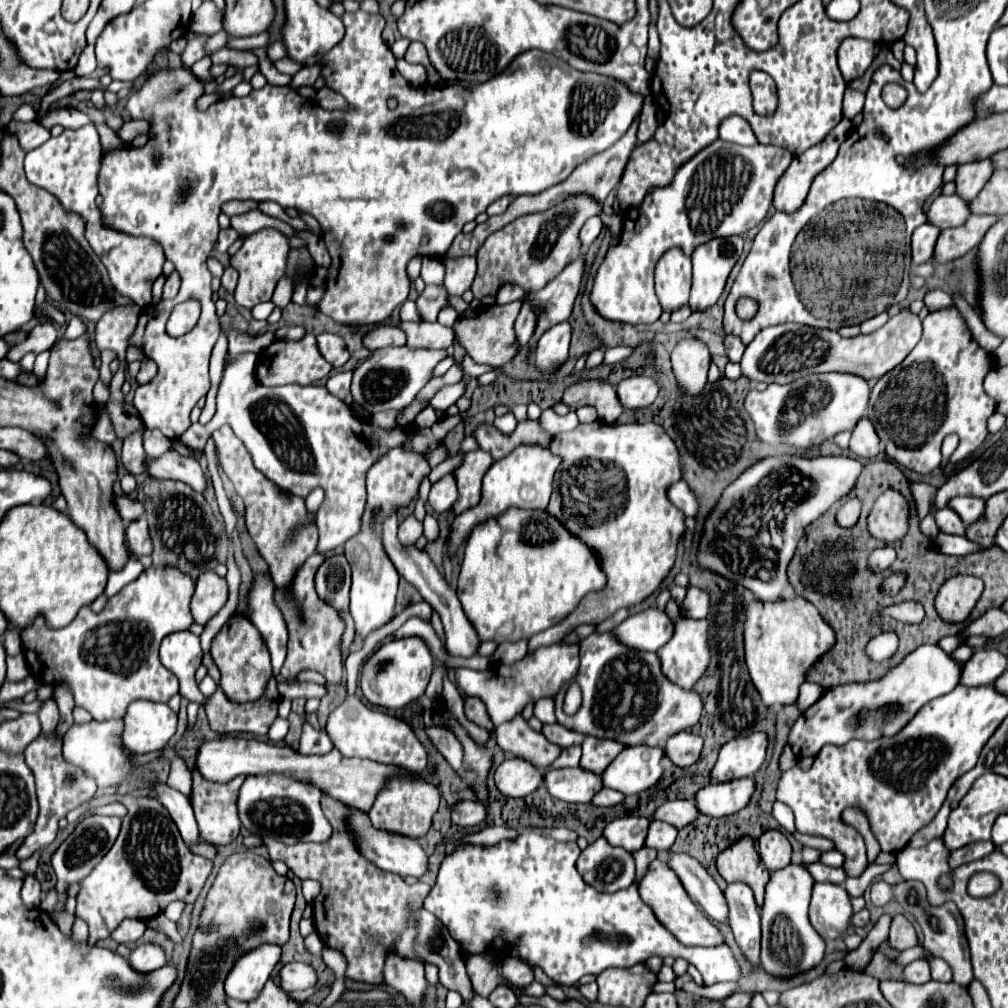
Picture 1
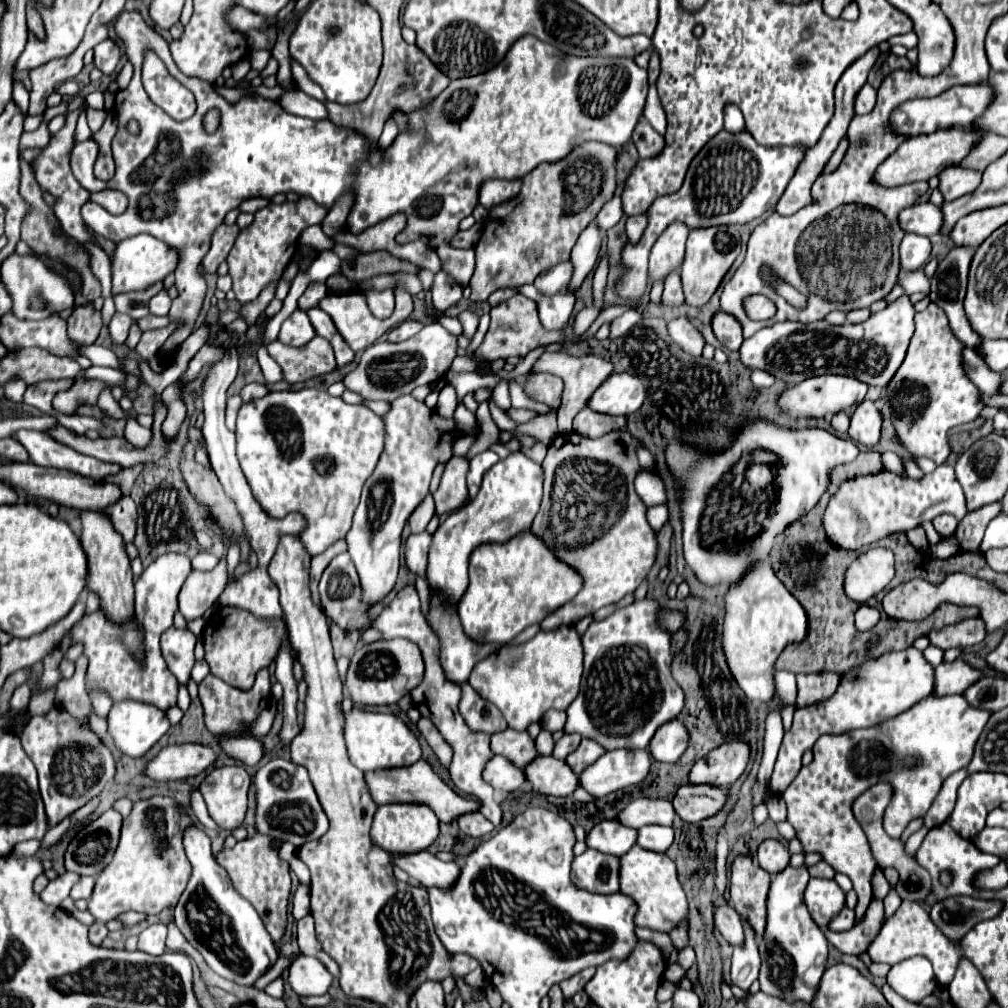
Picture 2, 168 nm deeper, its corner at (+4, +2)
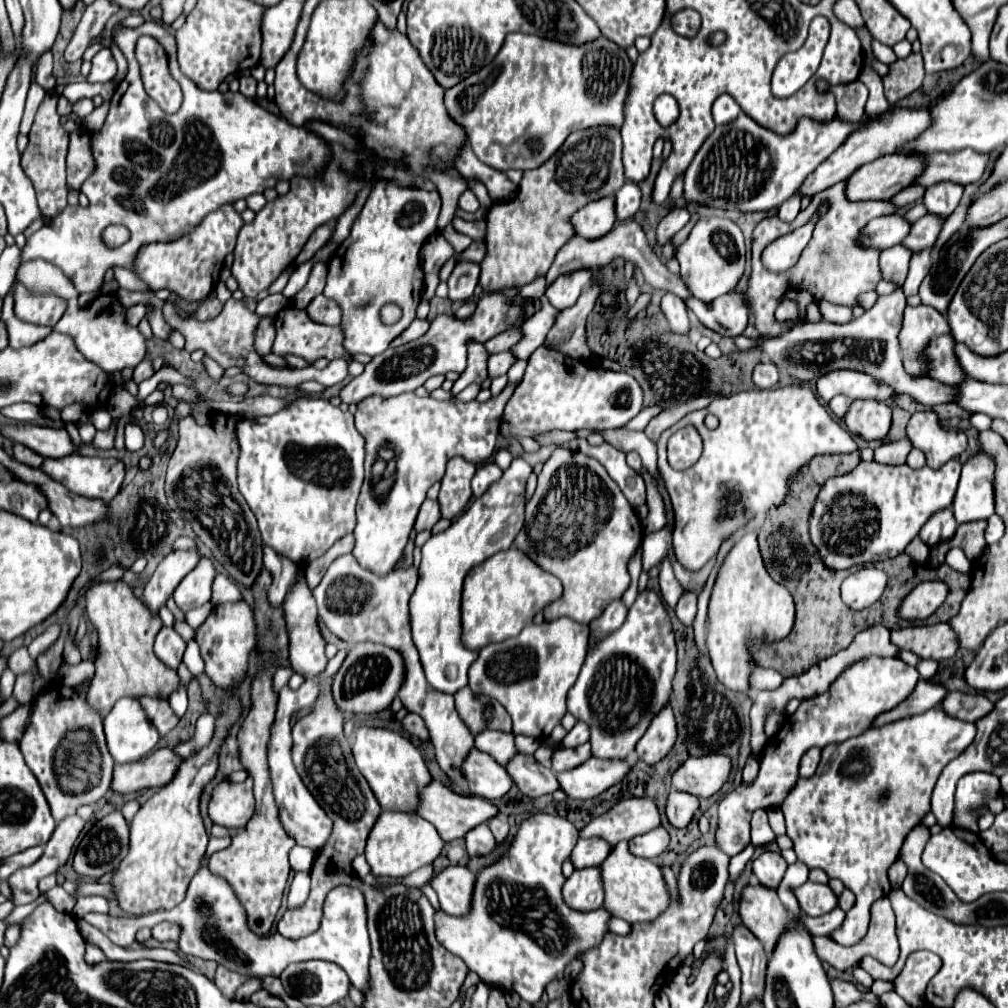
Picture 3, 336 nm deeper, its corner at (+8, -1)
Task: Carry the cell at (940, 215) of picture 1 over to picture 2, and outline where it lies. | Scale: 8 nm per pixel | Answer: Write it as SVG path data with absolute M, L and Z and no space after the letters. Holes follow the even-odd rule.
M931 202L915 204L899 212L899 226L903 232L919 236L933 236L941 230L941 208Z

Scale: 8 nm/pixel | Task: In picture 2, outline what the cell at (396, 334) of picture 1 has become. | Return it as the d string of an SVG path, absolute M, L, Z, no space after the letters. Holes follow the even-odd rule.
M405 320L403 324L399 324L399 326L395 326L393 330L389 330L387 340L389 340L389 342L403 342L403 340L415 336L423 326L425 326L423 322L417 322L417 320Z

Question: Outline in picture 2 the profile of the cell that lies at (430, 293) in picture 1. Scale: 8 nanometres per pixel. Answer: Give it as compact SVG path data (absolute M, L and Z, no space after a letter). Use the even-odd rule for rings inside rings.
M439 272L433 282L433 306L437 310L447 310L463 298L463 286L455 282L447 272Z

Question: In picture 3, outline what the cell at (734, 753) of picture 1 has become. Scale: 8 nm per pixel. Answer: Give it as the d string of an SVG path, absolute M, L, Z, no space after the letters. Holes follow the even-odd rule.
M713 753L703 757L687 759L673 773L673 787L677 791L693 793L699 799L715 795L729 779L731 773L731 757Z

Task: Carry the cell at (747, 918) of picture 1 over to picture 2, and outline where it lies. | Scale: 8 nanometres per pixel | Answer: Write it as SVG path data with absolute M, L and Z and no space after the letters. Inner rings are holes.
M743 920L745 926L745 944L741 948L735 948L733 952L733 966L731 966L731 982L739 986L741 990L749 990L753 980L759 976L761 958L755 944L755 934L751 926Z

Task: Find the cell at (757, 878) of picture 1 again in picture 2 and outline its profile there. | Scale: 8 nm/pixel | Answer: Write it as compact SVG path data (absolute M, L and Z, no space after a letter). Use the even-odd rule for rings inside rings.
M739 856L731 866L731 902L733 908L751 924L757 936L765 934L769 872L753 864L753 858Z

